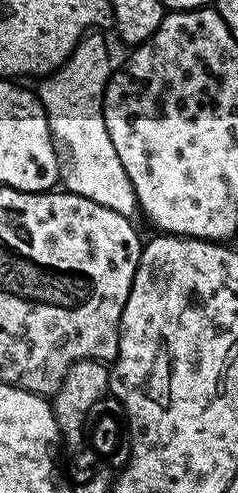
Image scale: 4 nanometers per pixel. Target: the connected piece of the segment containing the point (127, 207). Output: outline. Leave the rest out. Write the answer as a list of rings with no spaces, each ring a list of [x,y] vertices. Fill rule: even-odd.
[[[91,31],[84,35],[67,62],[40,82],[37,94],[46,111],[51,135],[56,142],[66,145],[70,155],[69,162],[66,160],[60,168],[60,182],[64,190],[131,219],[138,212],[136,194],[105,127],[104,91],[113,74],[113,66],[107,43],[99,33]]]

